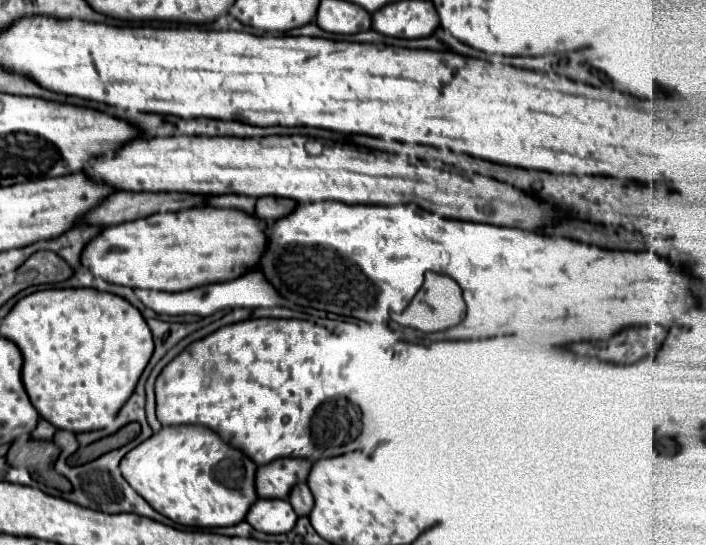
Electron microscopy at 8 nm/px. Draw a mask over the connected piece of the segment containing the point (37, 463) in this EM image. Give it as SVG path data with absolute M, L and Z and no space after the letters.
M20 436L8 450L6 462L18 468L26 468L34 478L44 478L52 488L70 492L72 484L54 470L54 462L60 456L60 448L52 440L34 440L32 436Z

